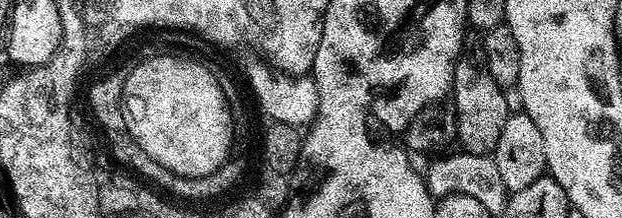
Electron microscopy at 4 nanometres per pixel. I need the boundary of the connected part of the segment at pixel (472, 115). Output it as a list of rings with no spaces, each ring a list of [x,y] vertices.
[[[460,55],[455,63],[455,82],[451,85],[450,95],[455,96],[455,112],[453,111],[453,132],[459,136],[458,147],[469,154],[491,156],[497,146],[497,138],[501,138],[501,130],[505,126],[513,108],[507,105],[508,93],[493,82],[489,70],[483,66],[478,55]]]

